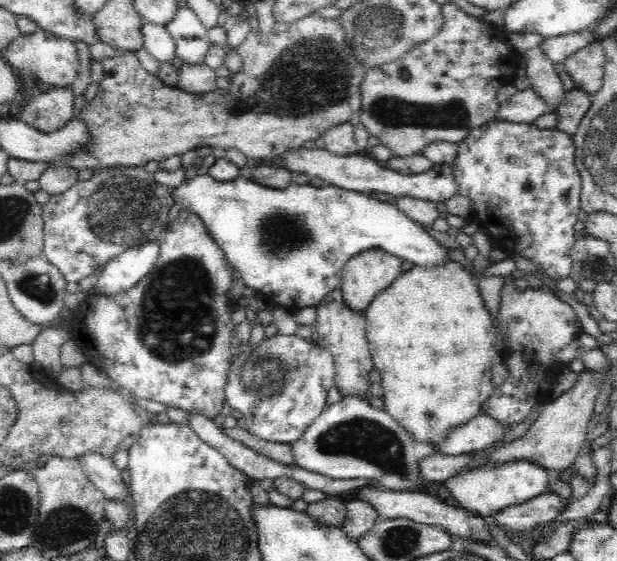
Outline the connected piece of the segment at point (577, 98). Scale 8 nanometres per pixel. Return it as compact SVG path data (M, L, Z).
M579 88L566 92L561 107L557 107L555 110L558 118L555 126L557 130L573 136L583 116L591 107L591 99L591 95L587 94L585 90L579 90Z

